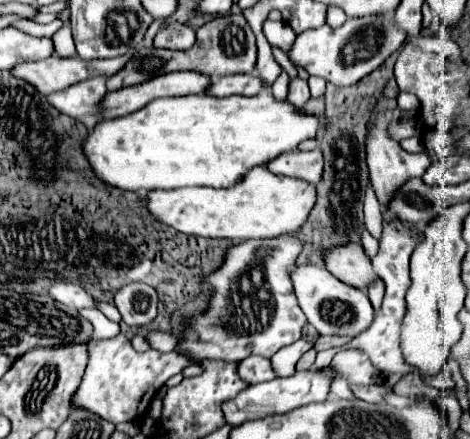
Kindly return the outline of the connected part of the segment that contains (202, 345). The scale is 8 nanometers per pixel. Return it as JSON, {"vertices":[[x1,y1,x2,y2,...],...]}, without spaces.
{"vertices":[[296,235,244,241,230,247,224,265,206,279,214,291,210,309,194,317,194,327,182,337,180,347,194,359,240,361,248,355,270,359,282,347,298,341,306,317,298,307,288,267,294,265,300,251,302,247]]}

